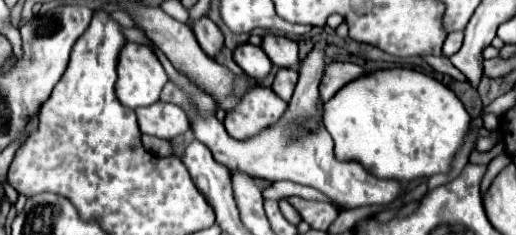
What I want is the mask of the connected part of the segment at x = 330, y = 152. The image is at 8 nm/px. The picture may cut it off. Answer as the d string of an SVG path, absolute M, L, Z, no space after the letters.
M310 51L302 69L300 79L294 91L294 97L288 103L286 117L278 121L278 125L270 125L270 129L264 129L258 133L258 137L248 137L246 141L232 139L224 125L212 115L210 119L202 119L200 113L196 113L196 119L192 123L194 135L198 141L202 141L214 155L214 159L228 169L238 169L250 177L260 177L268 181L292 181L300 185L310 185L324 195L328 195L336 207L340 209L354 209L362 205L386 205L394 201L402 187L398 181L382 181L374 177L372 173L366 173L362 165L358 163L342 163L334 157L334 143L330 133L324 126L315 131L304 131L301 125L308 118L317 116L317 103L319 100L320 79L324 73L324 51Z

